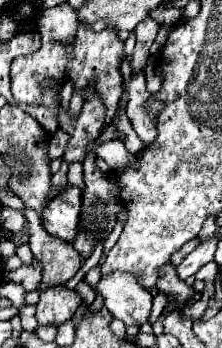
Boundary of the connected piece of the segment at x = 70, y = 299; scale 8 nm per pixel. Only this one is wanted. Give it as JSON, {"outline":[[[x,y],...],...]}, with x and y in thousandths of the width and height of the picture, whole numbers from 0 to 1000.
{"outline":[[[288,819],[225,825],[180,848],[162,876],[162,922],[171,934],[279,934],[333,911],[360,876],[369,859],[333,836],[306,836]]]}

